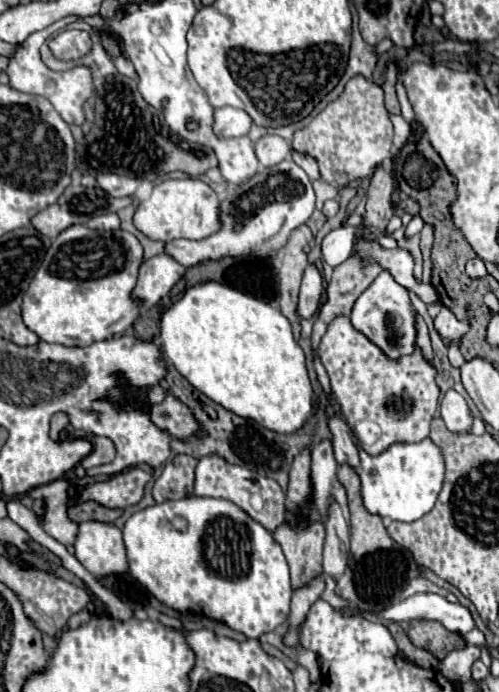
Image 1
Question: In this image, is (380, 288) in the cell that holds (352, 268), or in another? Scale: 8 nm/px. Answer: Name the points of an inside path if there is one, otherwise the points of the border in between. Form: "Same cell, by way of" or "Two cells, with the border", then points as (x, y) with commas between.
Two cells, with the border (350, 317), (361, 293), (373, 283), (382, 270)

